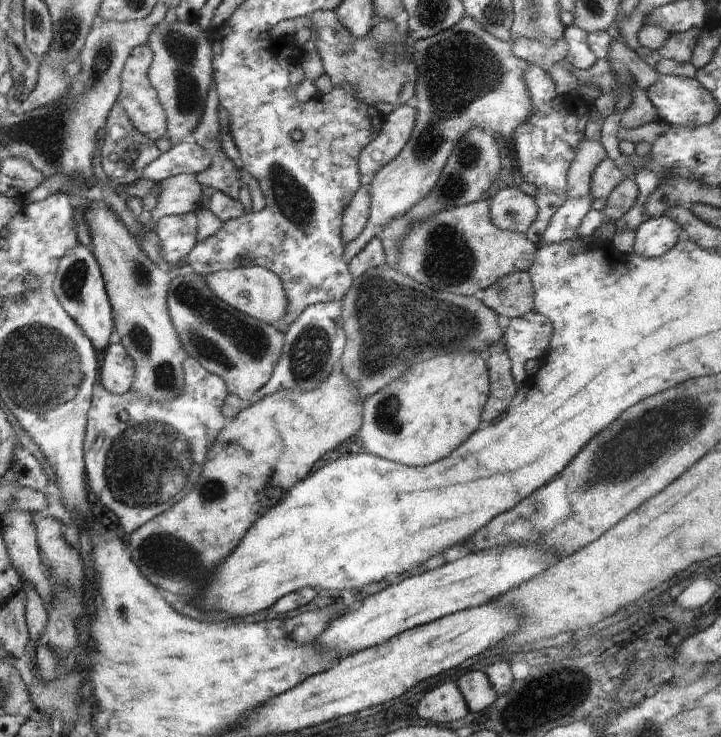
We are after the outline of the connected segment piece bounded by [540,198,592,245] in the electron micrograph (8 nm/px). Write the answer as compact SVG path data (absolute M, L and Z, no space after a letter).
M567 198L552 215L540 244L547 245L566 239L576 239L578 227L591 209L591 201L587 198Z

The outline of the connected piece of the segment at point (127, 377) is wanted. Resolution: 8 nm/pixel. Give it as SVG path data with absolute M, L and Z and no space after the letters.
M122 343L111 344L103 357L102 367L99 368L99 381L111 393L121 395L128 392L135 379L135 368Z

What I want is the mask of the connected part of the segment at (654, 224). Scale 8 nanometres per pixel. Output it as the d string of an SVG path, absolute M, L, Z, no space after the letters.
M668 214L646 218L635 230L633 252L646 258L658 258L683 236L681 226Z

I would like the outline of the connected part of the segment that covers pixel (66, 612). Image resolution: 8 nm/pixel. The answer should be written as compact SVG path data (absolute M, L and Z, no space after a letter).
M31 512L33 524L37 532L37 541L50 574L50 582L55 591L52 594L52 610L49 613L46 632L44 633L48 646L64 661L72 657L72 650L77 645L77 634L74 620L76 616L84 614L84 606L80 602L80 586L84 575L83 560L80 555L66 543L60 532L62 522L54 517L47 517L42 513Z

